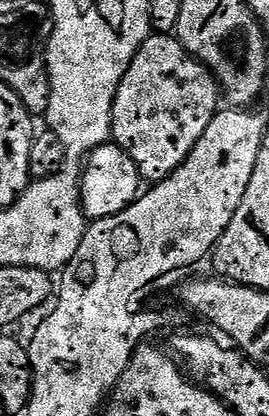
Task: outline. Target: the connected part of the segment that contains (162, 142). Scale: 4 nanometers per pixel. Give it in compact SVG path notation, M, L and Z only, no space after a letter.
M152 35L137 51L119 84L111 112L113 141L137 163L144 182L158 183L185 163L220 110L221 90L214 73L180 43L178 36Z

